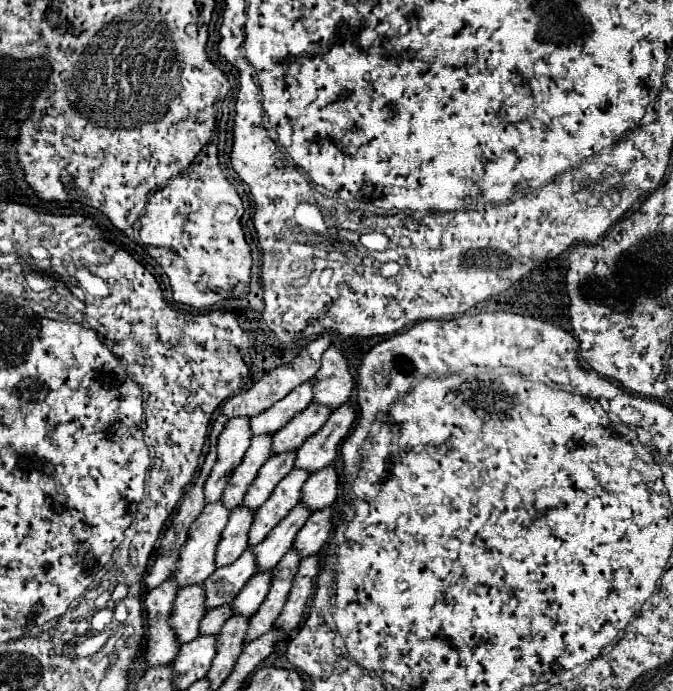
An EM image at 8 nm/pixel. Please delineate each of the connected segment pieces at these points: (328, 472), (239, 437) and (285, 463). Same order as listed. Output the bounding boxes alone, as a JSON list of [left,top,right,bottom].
[[300,465,338,513],[204,417,252,503],[240,453,294,511]]

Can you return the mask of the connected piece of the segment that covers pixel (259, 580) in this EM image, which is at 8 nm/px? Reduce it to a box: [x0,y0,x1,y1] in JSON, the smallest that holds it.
[230,571,272,617]

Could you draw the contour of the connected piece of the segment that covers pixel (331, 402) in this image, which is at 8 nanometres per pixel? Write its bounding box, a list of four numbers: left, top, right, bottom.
[312,347,354,409]

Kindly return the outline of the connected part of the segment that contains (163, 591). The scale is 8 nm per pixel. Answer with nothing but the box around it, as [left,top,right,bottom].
[144,581,178,667]

